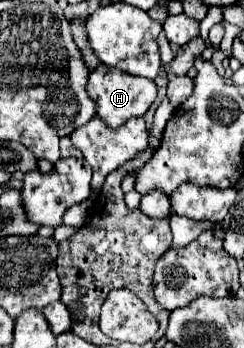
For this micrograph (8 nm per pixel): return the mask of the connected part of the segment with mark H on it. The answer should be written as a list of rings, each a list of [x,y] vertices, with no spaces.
[[[97,65],[95,71],[89,75],[87,83],[87,93],[95,101],[97,107],[97,117],[111,129],[121,127],[133,117],[143,117],[147,109],[153,105],[157,97],[157,87],[151,79],[145,77],[135,77],[135,75],[125,75],[123,71],[113,71],[113,67],[101,67]]]

